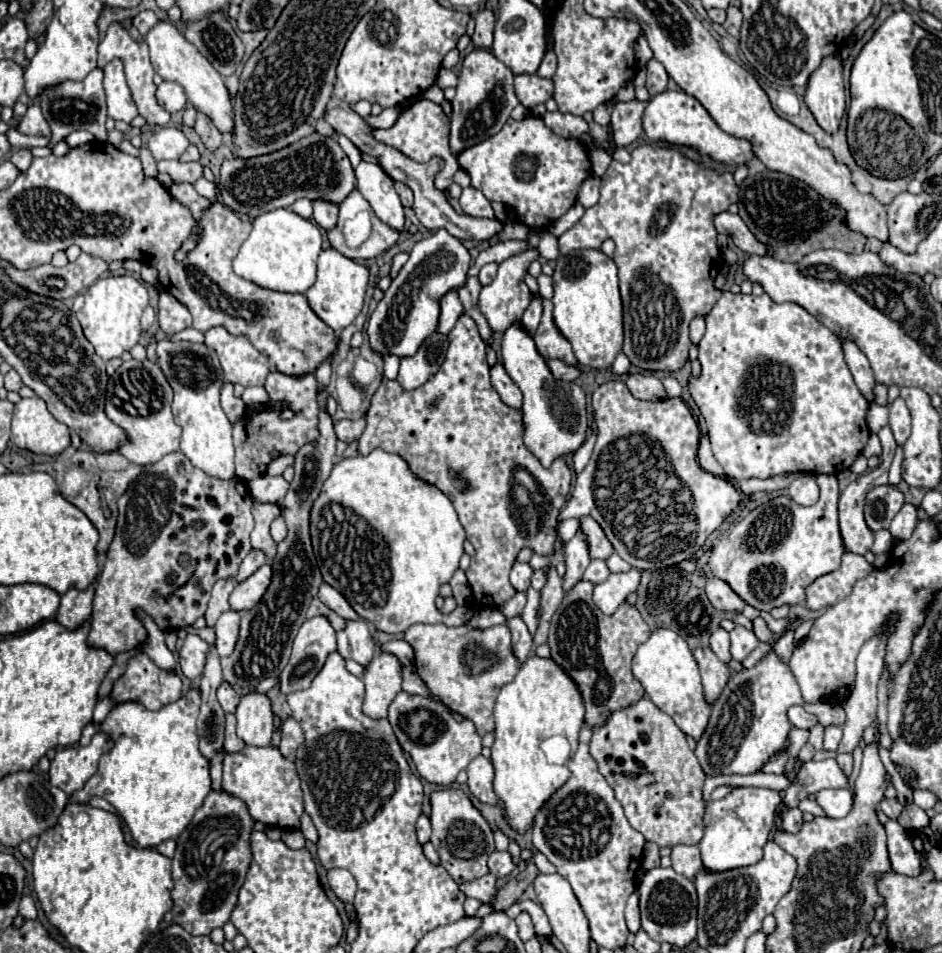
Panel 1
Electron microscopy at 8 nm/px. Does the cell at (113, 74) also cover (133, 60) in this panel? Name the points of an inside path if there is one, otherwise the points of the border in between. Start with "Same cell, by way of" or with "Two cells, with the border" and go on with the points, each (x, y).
Two cells, with the border (102, 69), (108, 62), (114, 61), (116, 58), (123, 62), (126, 82), (128, 88), (130, 88), (131, 101), (134, 102), (135, 108)

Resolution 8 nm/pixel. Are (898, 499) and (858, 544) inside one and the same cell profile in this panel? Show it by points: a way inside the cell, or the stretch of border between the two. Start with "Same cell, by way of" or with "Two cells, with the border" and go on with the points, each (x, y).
Two cells, with the border (875, 533), (868, 528), (864, 518), (863, 507), (865, 497), (874, 486), (889, 485)

